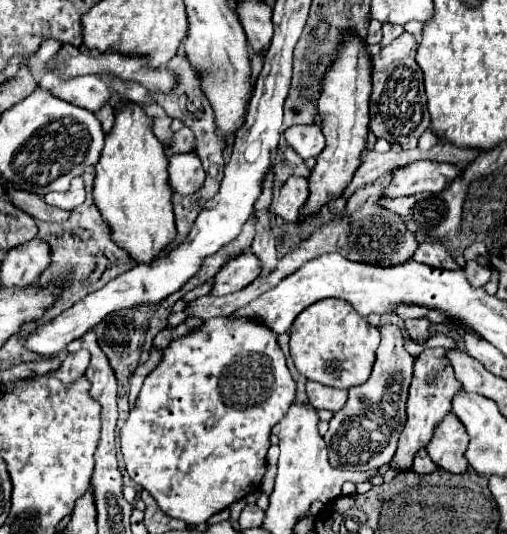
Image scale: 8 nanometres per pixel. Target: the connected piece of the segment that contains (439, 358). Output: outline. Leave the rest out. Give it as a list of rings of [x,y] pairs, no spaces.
[[[430,348],[430,350],[424,350],[416,358],[414,378],[412,378],[412,384],[410,384],[410,396],[408,396],[408,404],[406,404],[408,420],[406,420],[406,426],[404,426],[404,430],[400,434],[398,450],[396,450],[396,454],[394,454],[392,462],[390,462],[390,468],[394,468],[394,470],[406,472],[406,470],[412,468],[414,454],[418,450],[426,448],[426,444],[434,436],[436,424],[440,424],[442,418],[452,410],[452,400],[462,390],[460,382],[454,376],[452,364],[446,358],[446,352],[448,352],[446,348]]]

